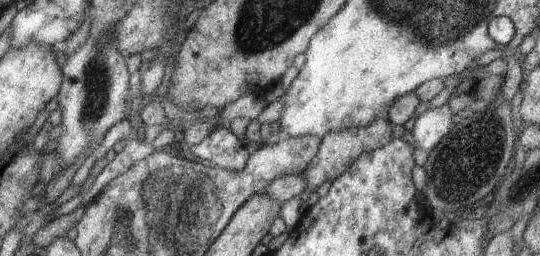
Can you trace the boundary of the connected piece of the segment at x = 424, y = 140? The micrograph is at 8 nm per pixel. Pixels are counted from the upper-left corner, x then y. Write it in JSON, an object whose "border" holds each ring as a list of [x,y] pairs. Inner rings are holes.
{"border":[[[447,102],[439,108],[427,109],[414,121],[411,128],[411,137],[415,141],[415,147],[423,149],[426,153],[437,145],[443,136],[451,129],[451,115]]]}

